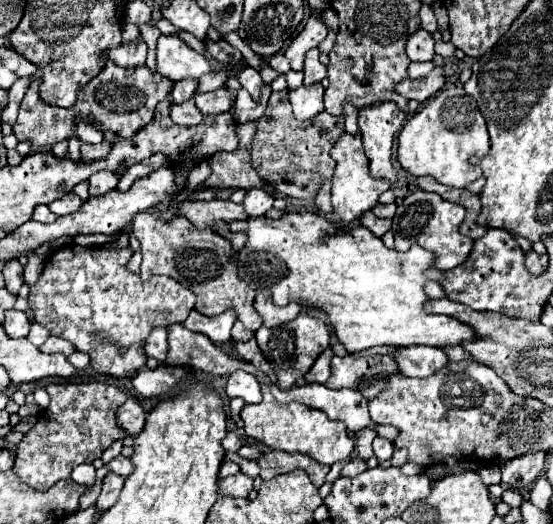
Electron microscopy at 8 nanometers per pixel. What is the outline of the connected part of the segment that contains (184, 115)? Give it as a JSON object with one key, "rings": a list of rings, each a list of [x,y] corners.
{"rings":[[[194,95],[184,103],[173,104],[170,117],[175,124],[187,127],[197,125],[203,119],[203,115],[196,107]]]}

